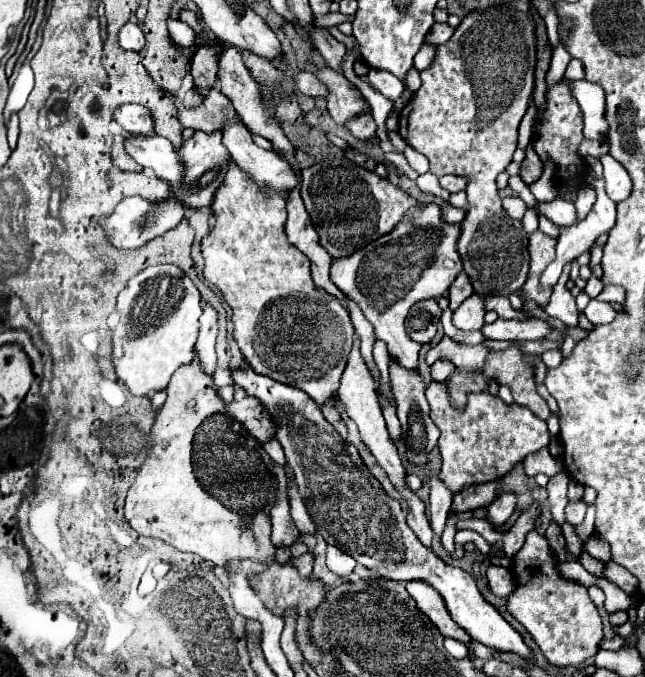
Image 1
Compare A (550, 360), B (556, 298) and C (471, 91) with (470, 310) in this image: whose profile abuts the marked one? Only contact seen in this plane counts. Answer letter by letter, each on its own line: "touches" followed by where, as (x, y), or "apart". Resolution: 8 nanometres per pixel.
A: apart
B: apart
C: touches (481, 294)

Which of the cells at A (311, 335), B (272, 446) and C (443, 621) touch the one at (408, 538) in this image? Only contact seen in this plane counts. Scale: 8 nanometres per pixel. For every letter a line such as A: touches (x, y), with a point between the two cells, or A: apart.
A: touches (284, 383)
B: touches (283, 450)
C: touches (443, 602)

